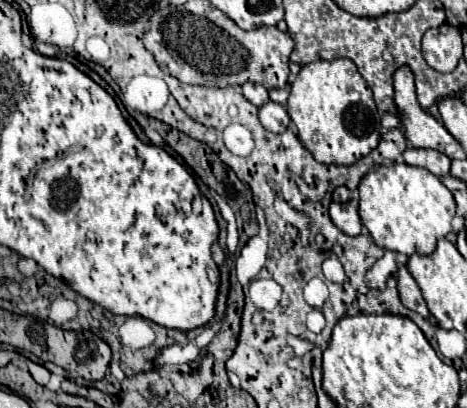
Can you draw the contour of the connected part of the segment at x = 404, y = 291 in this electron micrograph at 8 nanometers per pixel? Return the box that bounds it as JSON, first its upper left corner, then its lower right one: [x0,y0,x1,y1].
[397,263,431,319]

